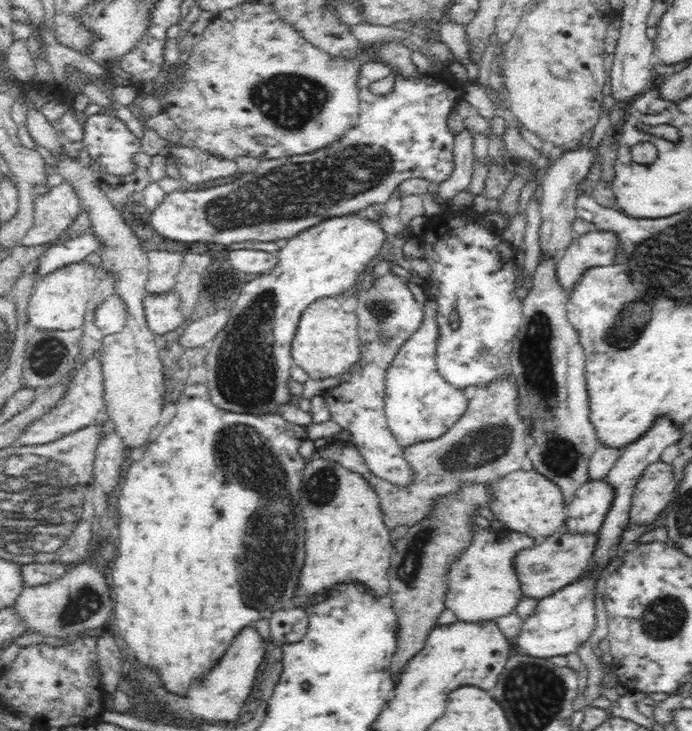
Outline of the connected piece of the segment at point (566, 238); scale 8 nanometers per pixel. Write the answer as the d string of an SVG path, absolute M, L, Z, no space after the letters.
M574 148L564 151L555 162L547 168L541 179L542 194L540 200L541 225L540 238L538 242L541 248L541 255L538 262L544 258L555 257L556 252L564 250L576 237L572 224L576 220L576 200L579 196L577 192L579 184L587 177L588 171L596 158L596 152L588 148Z

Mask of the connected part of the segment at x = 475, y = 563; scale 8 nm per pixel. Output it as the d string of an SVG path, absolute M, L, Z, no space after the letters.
M473 528L471 543L459 554L448 569L448 592L444 606L462 622L497 620L514 613L519 600L524 597L515 571L515 556L518 551L534 546L534 538L518 532L498 532Z

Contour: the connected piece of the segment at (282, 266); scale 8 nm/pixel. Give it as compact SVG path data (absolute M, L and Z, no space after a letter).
M357 213L323 220L288 239L286 246L279 250L278 264L272 270L262 273L256 280L244 281L240 296L229 312L225 328L208 346L204 362L208 371L206 385L211 401L230 413L253 415L278 414L278 406L296 404L297 398L289 393L288 382L292 381L292 341L300 324L300 316L316 300L342 298L342 294L357 284L358 276L380 254L386 240L389 240L389 236L380 227L379 221Z

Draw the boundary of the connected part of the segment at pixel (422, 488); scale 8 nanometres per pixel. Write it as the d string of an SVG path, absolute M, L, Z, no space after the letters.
M512 376L494 380L488 386L474 388L468 396L464 416L436 440L424 440L404 449L404 458L413 468L413 481L406 486L397 485L376 476L368 468L364 457L352 446L330 446L318 451L311 459L333 460L352 472L362 474L378 495L384 524L388 530L396 526L412 526L428 515L440 496L456 492L462 484L487 484L511 472L520 470L527 457L528 434L519 414L517 384Z

